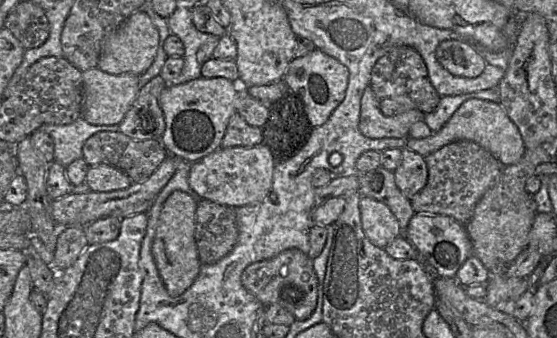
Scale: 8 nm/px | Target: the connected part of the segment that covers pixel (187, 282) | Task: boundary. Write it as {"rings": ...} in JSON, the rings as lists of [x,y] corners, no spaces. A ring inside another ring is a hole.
{"rings":[[[176,190],[163,204],[152,244],[159,275],[171,297],[180,296],[194,282],[200,272],[201,263],[195,242],[197,200],[190,194]]]}

